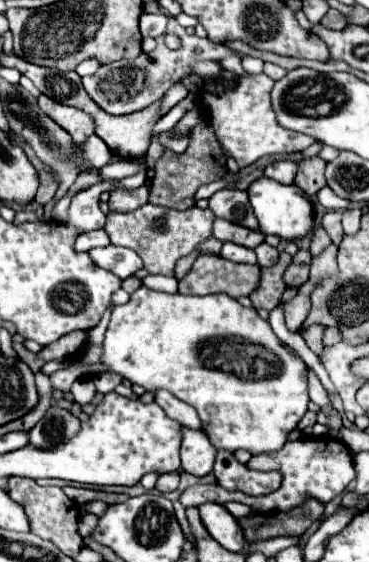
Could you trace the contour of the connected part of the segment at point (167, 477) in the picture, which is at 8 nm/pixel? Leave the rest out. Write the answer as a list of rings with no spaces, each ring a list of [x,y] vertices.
[[[172,472],[172,474],[162,474],[160,478],[158,478],[158,482],[156,482],[156,490],[158,492],[172,492],[172,490],[176,490],[178,488],[178,480],[180,480],[180,476],[178,476],[178,472]]]

